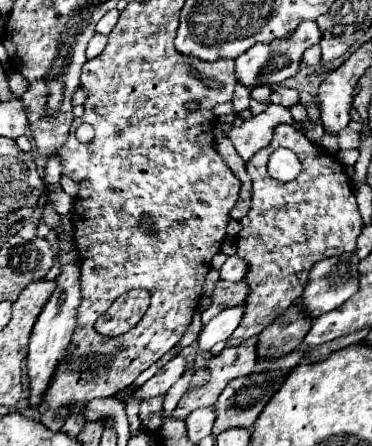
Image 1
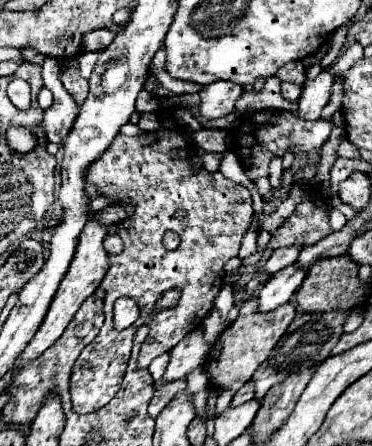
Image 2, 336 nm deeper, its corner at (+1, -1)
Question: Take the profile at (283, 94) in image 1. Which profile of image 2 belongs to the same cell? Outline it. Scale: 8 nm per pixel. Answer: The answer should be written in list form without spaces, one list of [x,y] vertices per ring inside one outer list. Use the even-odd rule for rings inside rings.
[[[285,82],[285,84],[281,84],[281,94],[283,94],[283,98],[287,98],[287,100],[291,100],[291,102],[295,102],[299,96],[301,96],[301,86],[297,86],[297,84],[289,84],[289,82]]]

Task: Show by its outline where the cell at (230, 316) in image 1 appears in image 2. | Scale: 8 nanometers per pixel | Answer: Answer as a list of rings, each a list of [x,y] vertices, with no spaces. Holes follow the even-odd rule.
[[[287,266],[283,270],[279,270],[277,274],[273,274],[269,278],[269,282],[259,290],[259,312],[271,312],[275,310],[279,304],[285,304],[291,300],[293,292],[301,286],[305,278],[305,272],[301,272],[299,268]]]

